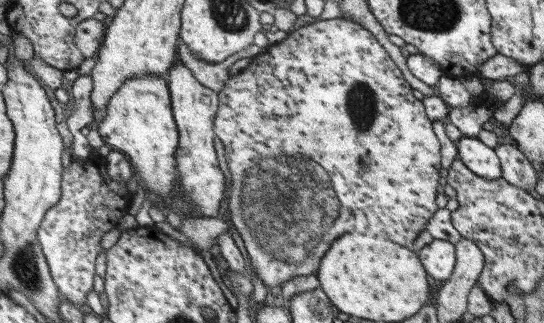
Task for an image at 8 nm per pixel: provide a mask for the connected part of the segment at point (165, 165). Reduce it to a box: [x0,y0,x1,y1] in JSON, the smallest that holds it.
[98,74,181,197]

